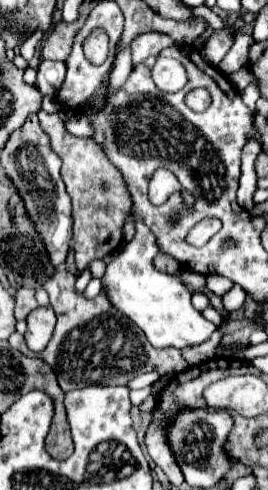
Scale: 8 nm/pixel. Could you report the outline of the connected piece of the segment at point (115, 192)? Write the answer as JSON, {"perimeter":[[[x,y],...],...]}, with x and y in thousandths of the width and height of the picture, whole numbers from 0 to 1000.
{"perimeter":[[[142,229],[149,255],[194,288],[194,304],[231,324],[231,365],[246,378],[246,394],[269,406],[269,443],[276,443],[276,512],[284,512],[284,545],[313,553],[336,533],[381,529],[418,516],[455,492],[455,459],[485,427],[485,402],[470,394],[470,378],[440,345],[410,333],[396,312],[343,284],[299,284],[261,276],[216,231]]]}

